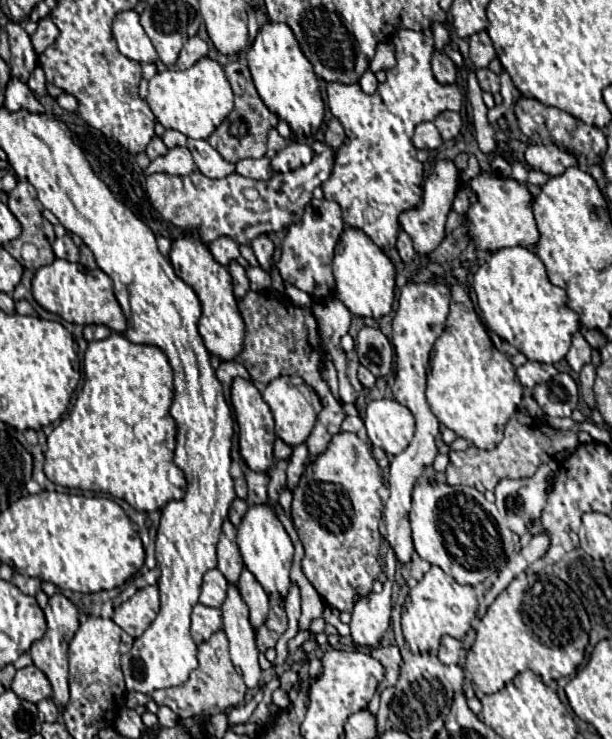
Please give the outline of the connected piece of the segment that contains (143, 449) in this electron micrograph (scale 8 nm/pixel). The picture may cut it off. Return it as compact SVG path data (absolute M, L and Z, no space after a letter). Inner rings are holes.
M112 332L108 338L90 342L84 358L84 386L68 418L64 418L48 436L44 474L50 482L64 488L80 488L112 494L126 500L138 512L162 510L170 500L182 500L186 478L172 462L176 446L176 424L170 416L174 398L172 368L160 348L132 344L126 336Z

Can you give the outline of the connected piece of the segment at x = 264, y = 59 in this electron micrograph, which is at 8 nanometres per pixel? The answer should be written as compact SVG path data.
M266 24L260 28L254 44L248 48L248 66L258 94L266 108L284 120L298 138L312 136L324 120L324 102L312 64L302 54L292 30L286 24Z

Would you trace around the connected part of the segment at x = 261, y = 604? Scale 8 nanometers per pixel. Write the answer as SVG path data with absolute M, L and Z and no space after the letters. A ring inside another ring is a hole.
M246 568L240 576L238 590L240 590L240 596L244 598L244 602L248 604L250 624L254 630L258 630L266 622L266 616L270 612L270 600L266 596L266 592L262 590L262 586L258 584L258 580Z

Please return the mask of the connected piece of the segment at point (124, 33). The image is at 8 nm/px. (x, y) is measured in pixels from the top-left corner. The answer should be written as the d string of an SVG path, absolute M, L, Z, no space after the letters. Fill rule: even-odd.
M136 10L118 12L118 16L114 18L114 24L112 24L112 32L118 42L118 50L126 58L136 60L140 64L158 60L158 54L156 54L150 38L146 36L146 32L140 24L140 14Z

